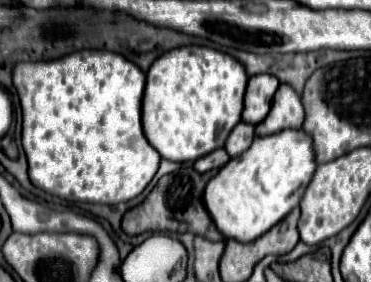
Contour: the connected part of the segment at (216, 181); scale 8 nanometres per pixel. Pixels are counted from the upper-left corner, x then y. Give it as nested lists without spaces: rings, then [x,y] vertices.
[[[282,130],[264,138],[256,138],[242,156],[232,158],[206,184],[206,210],[216,220],[216,228],[226,238],[252,242],[300,204],[316,168],[314,142],[306,130]]]

